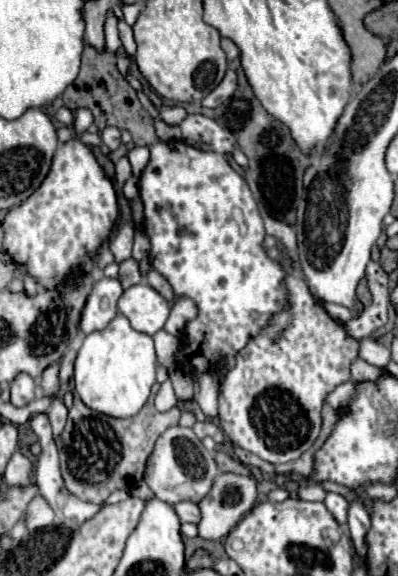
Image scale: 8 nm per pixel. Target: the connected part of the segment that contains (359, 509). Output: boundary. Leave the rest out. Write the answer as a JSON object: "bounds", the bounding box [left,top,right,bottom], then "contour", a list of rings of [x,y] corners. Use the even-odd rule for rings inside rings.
{"bounds":[348,500,370,560],"contour":[[[352,500],[348,504],[348,528],[350,528],[350,536],[354,540],[354,546],[360,554],[360,558],[364,560],[366,558],[364,536],[366,536],[366,530],[370,528],[370,516],[360,500]]]}

